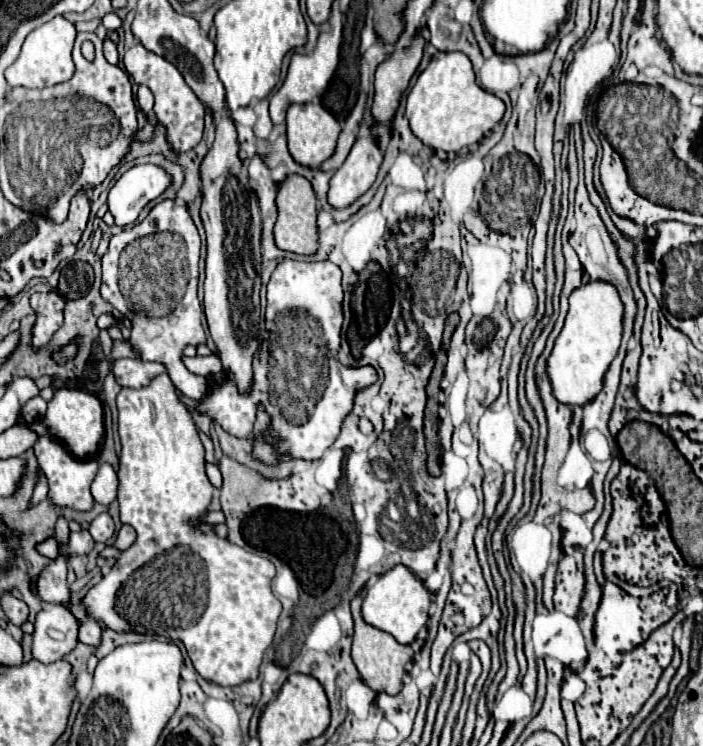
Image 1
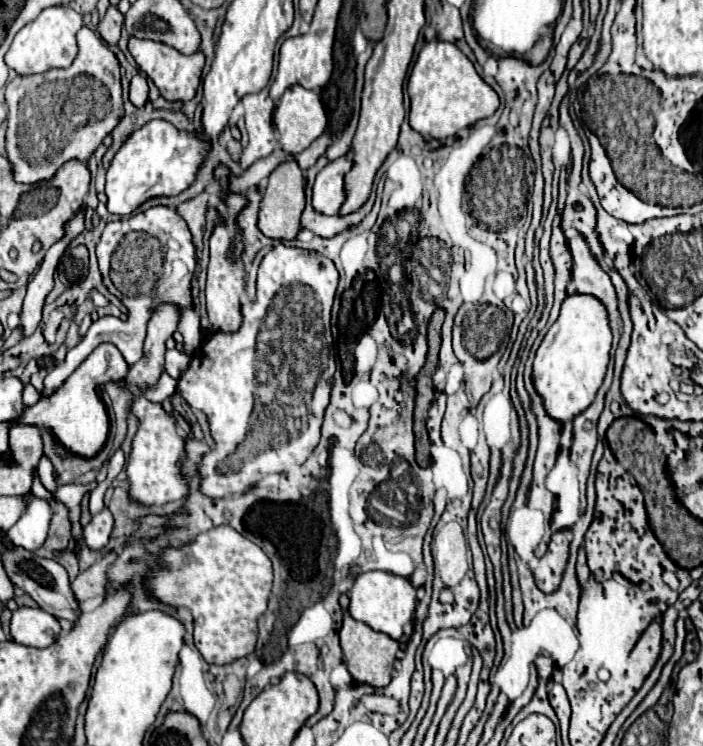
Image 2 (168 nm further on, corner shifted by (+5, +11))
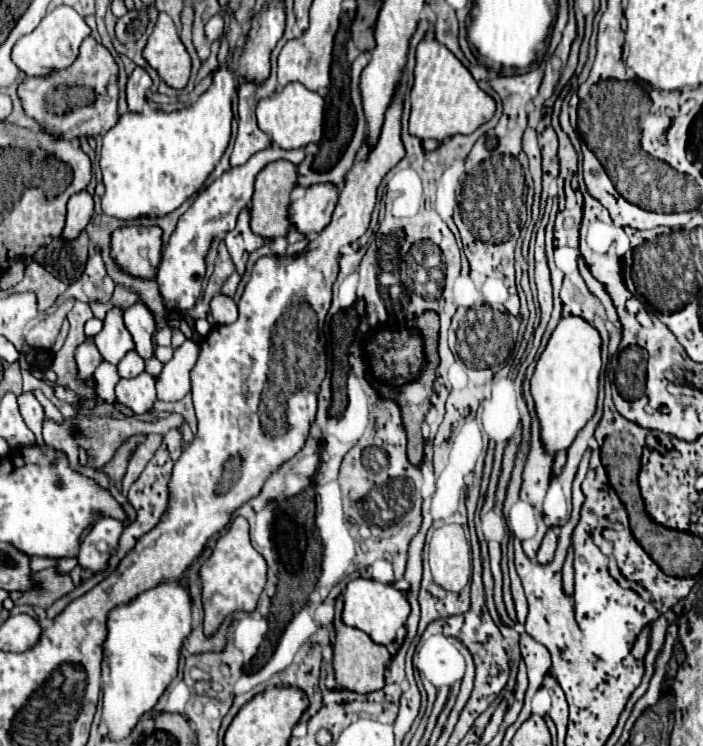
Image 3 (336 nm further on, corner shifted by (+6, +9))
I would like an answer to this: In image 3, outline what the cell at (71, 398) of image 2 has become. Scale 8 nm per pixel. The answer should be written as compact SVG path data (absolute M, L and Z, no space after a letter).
M111 309L103 321L101 333L93 337L101 357L113 365L117 365L127 351L133 349L133 339L123 325L123 313L119 309Z

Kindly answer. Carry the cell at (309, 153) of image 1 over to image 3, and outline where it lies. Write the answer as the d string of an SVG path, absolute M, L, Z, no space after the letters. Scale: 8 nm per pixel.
M289 83L275 91L271 97L261 99L257 105L257 123L273 143L281 149L301 149L307 143L317 143L323 133L323 99L303 87L301 83Z

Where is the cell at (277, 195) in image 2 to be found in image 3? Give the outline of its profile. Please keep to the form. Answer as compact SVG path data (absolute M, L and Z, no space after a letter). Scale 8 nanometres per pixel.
M275 161L269 163L255 179L255 193L251 203L251 229L255 235L277 239L287 237L291 229L289 221L289 205L291 205L291 191L297 183L297 167L289 161Z

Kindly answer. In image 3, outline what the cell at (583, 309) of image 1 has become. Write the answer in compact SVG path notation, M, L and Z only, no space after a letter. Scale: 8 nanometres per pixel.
M579 315L561 317L545 351L541 353L531 377L531 395L535 399L537 417L541 423L541 441L547 451L557 453L567 449L575 435L585 427L595 413L597 389L601 371L601 335Z

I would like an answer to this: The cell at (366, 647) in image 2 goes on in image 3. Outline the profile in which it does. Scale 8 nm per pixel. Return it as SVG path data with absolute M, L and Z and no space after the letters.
M335 617L335 643L333 643L333 669L335 669L335 679L343 689L351 689L355 693L371 693L379 691L385 685L385 669L387 663L391 661L391 655L387 647L377 645L367 633L347 627L341 617Z

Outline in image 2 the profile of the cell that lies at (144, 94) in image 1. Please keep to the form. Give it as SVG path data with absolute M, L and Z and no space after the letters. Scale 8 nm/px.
M142 73L134 75L130 81L130 101L134 107L144 107L148 101L148 81Z

